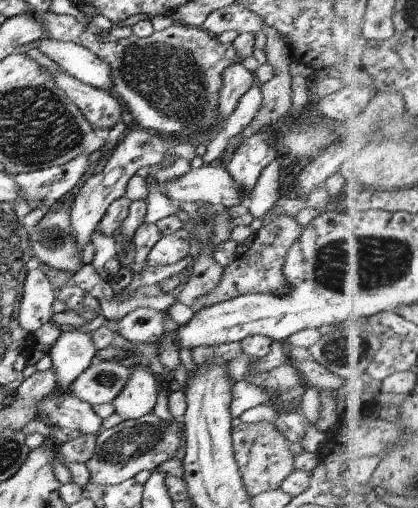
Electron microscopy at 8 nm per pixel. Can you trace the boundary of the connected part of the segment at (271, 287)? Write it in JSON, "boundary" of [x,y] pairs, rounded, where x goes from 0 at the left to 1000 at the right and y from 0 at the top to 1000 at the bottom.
{"boundary":[[[677,419],[624,443],[617,453],[605,455],[600,463],[572,478],[569,490],[562,492],[560,510],[531,530],[522,561],[469,591],[474,602],[498,604],[591,577],[646,575],[663,581],[684,577],[687,563],[675,524],[689,488],[711,472],[720,455],[722,445],[711,441],[703,427]]]}

